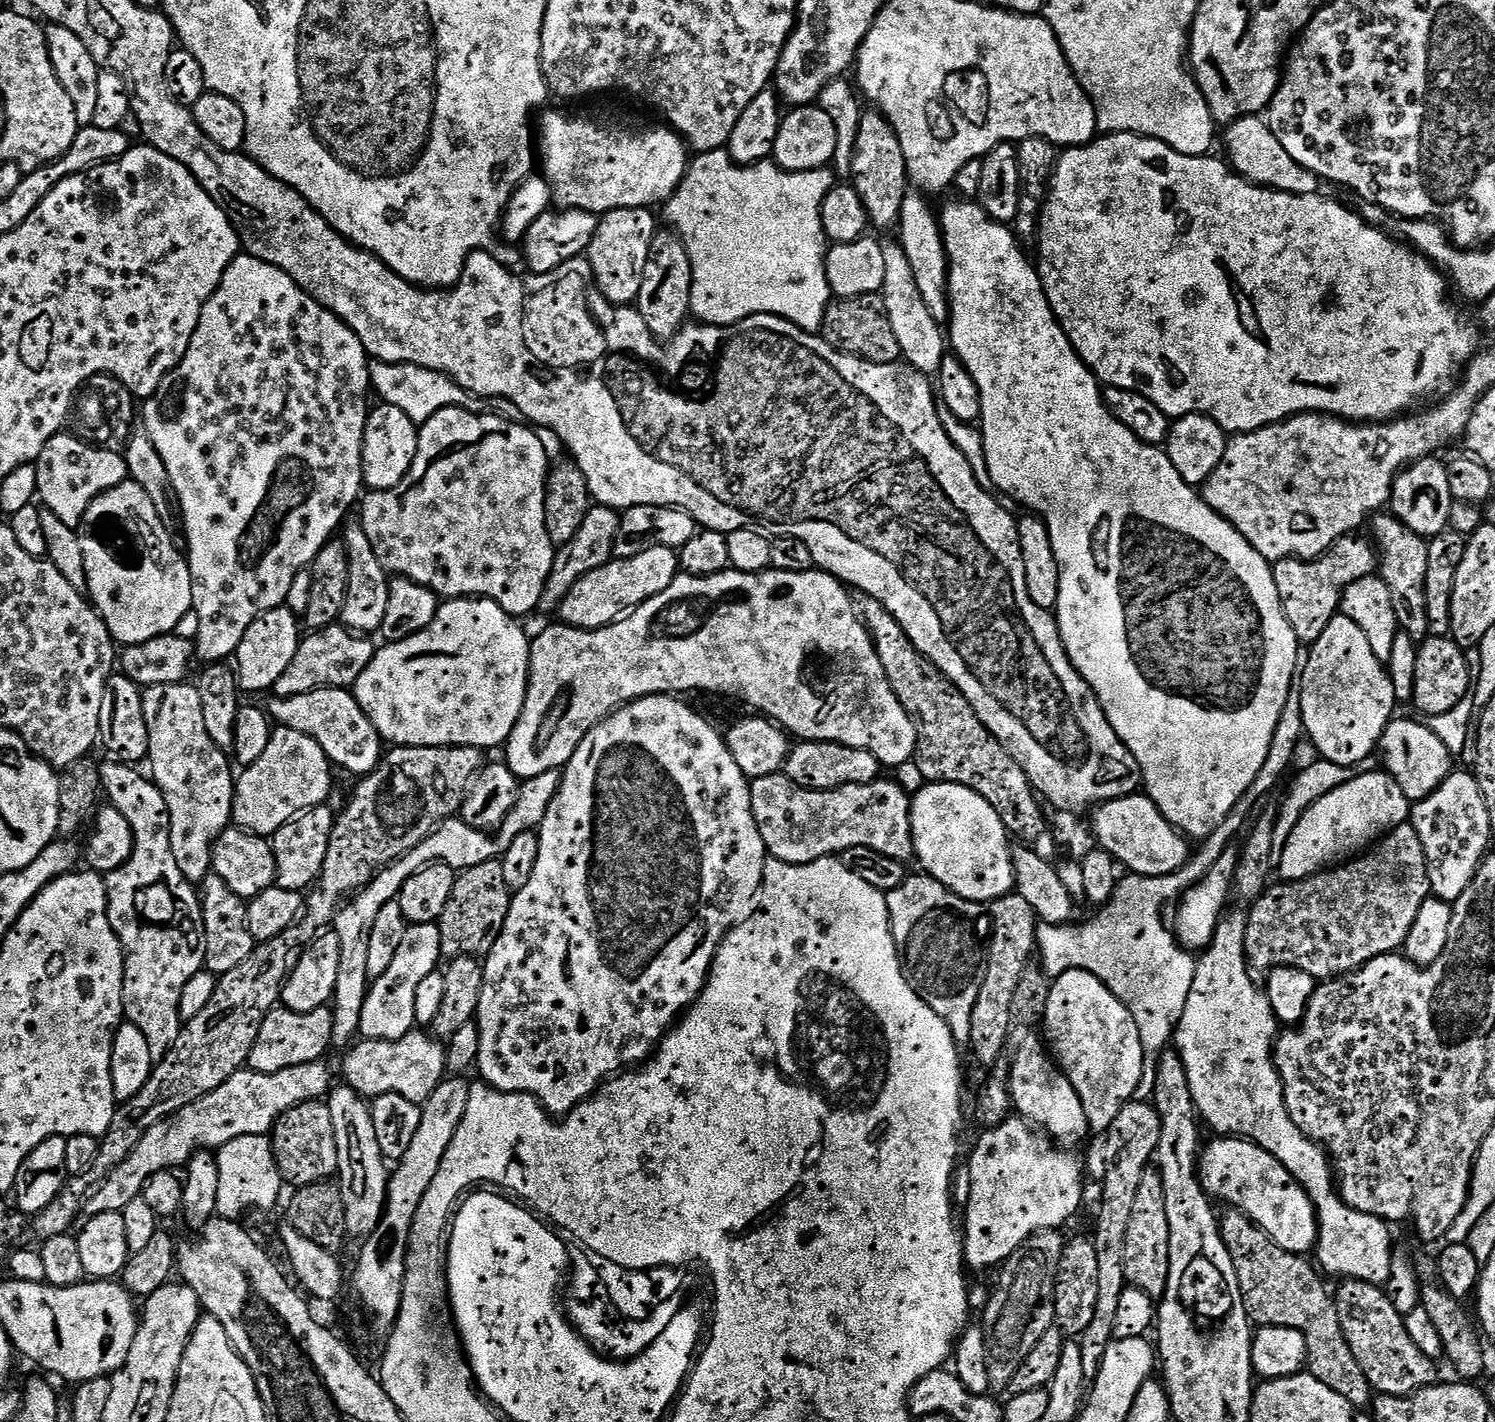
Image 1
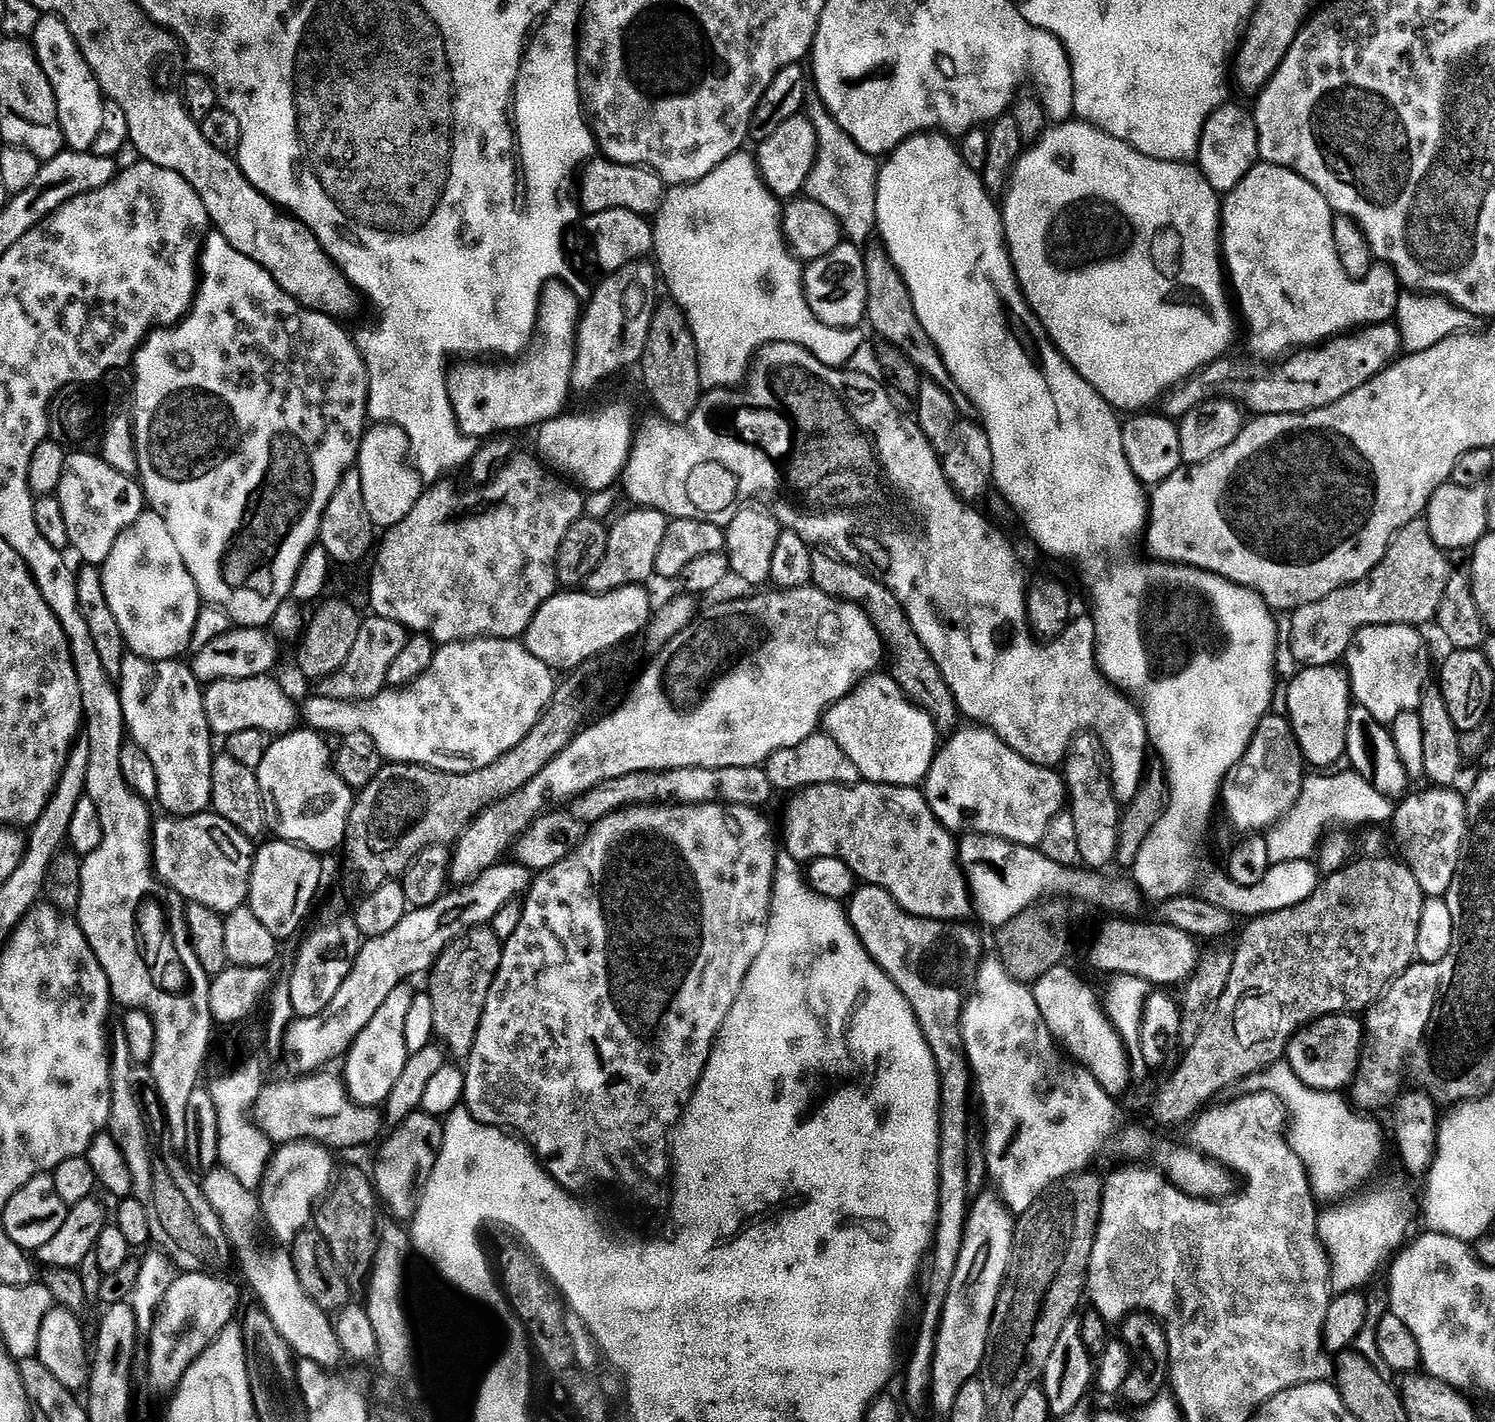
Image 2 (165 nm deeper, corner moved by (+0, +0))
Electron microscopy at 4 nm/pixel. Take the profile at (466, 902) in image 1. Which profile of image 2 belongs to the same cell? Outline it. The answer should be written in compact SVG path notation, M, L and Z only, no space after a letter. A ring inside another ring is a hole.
M491 926L469 928L457 935L432 965L432 985L426 988L426 995L432 999L434 1006L435 1035L451 1055L453 1052L460 1058L467 1058L472 1052L482 1010L490 994L490 986L498 974L498 966L502 966L503 953L504 941L494 934Z

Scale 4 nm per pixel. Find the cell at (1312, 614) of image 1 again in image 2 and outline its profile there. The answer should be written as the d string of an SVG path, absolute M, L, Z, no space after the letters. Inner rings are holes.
M1424 518L1411 520L1390 542L1384 556L1378 564L1360 580L1342 586L1321 600L1309 600L1299 605L1300 609L1292 616L1292 625L1288 628L1286 643L1297 663L1304 668L1328 667L1337 663L1339 656L1353 647L1356 635L1370 624L1407 624L1423 626L1435 621L1436 611L1440 609L1442 594L1446 590L1446 582L1450 565L1446 552L1435 544L1431 537L1428 523Z

